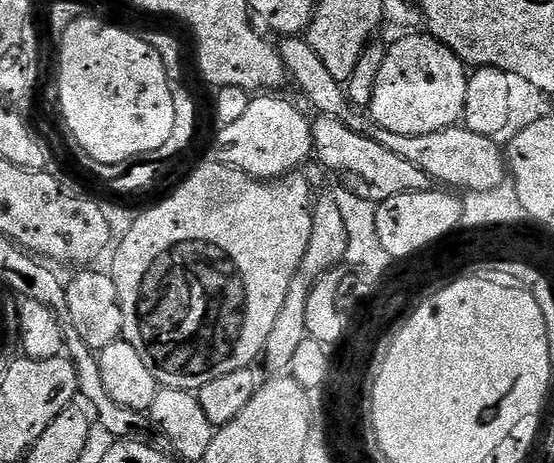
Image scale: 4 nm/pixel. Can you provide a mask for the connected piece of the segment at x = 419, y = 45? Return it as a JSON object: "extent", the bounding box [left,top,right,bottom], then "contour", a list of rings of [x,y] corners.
{"extent":[372,31,470,136],"contour":[[[424,31],[400,35],[387,50],[386,63],[382,63],[378,83],[374,83],[372,120],[386,131],[406,136],[428,135],[455,126],[464,116],[470,74],[460,57]]]}

